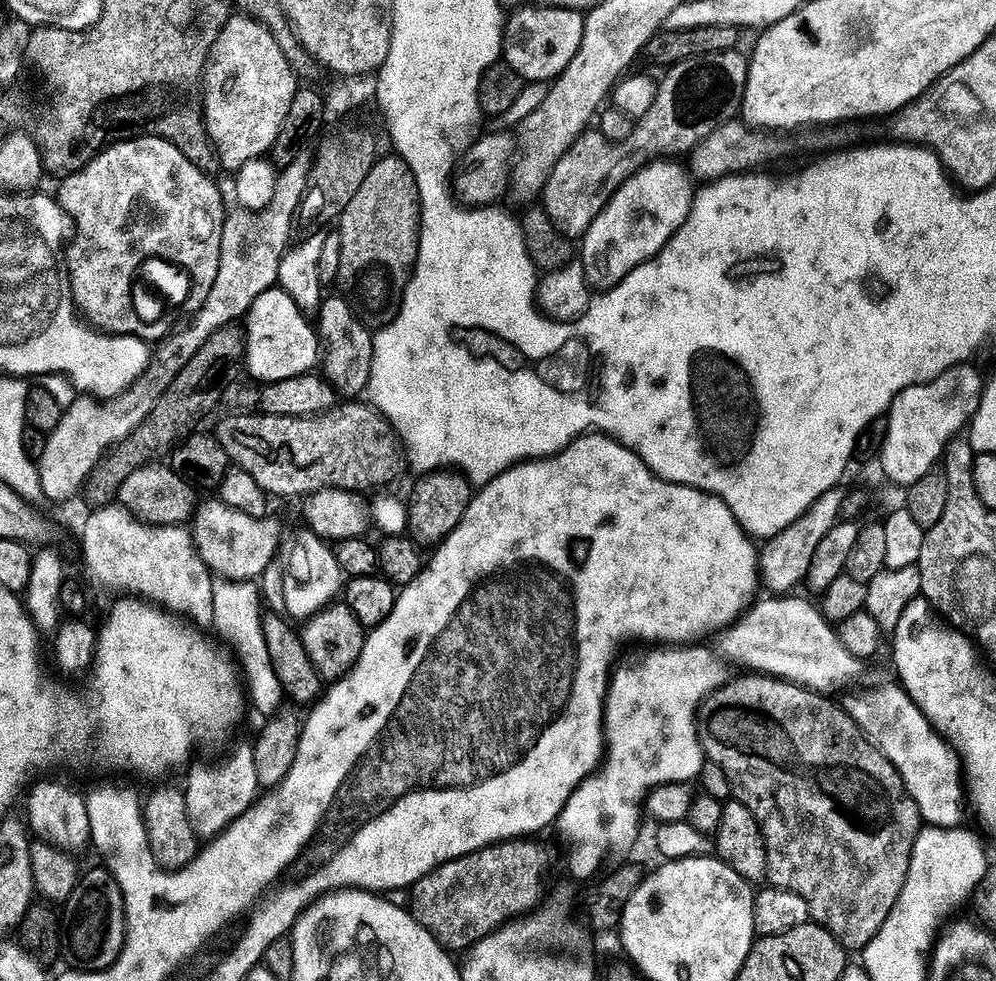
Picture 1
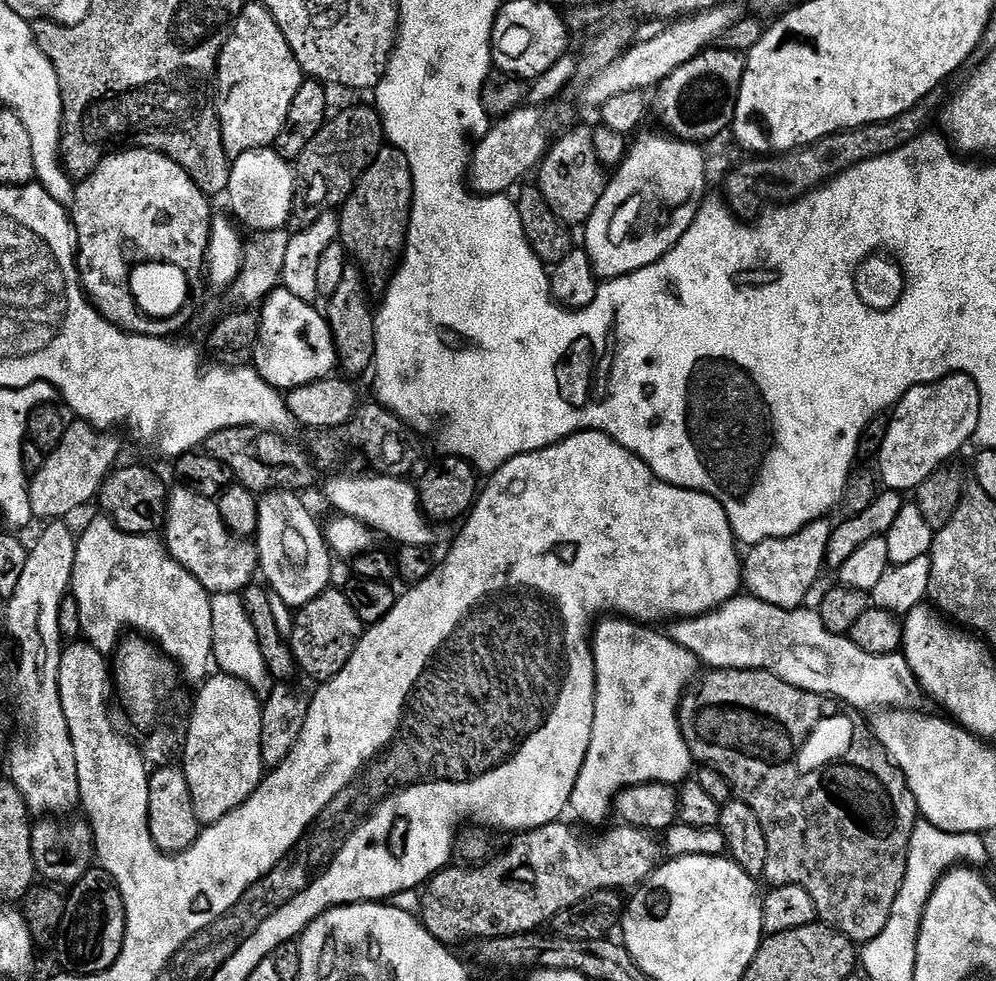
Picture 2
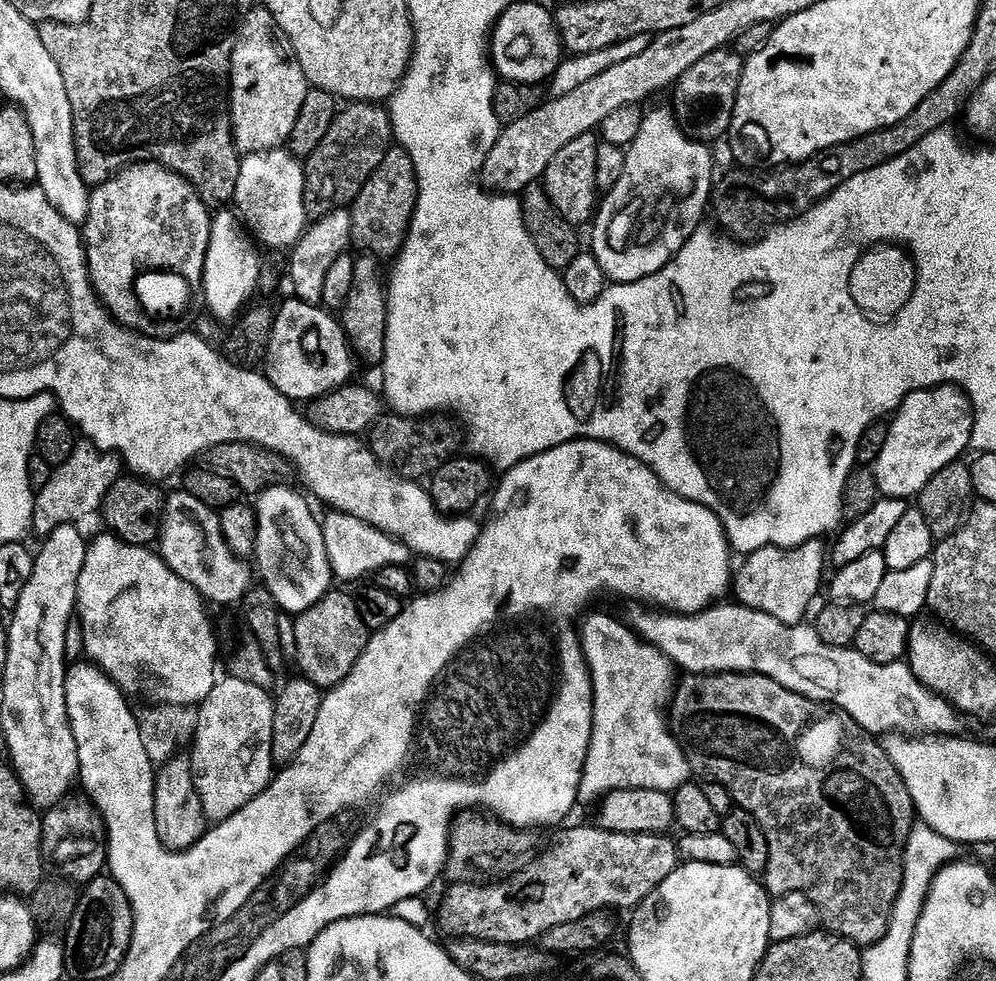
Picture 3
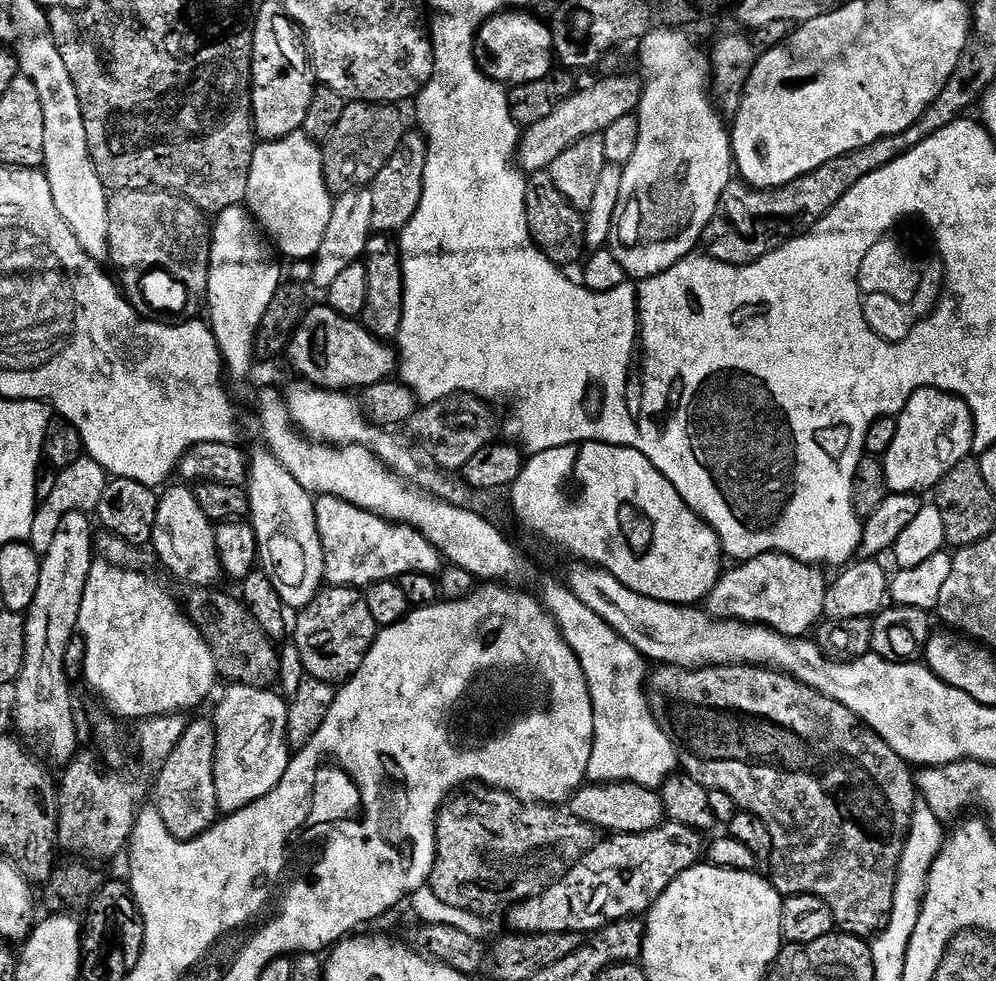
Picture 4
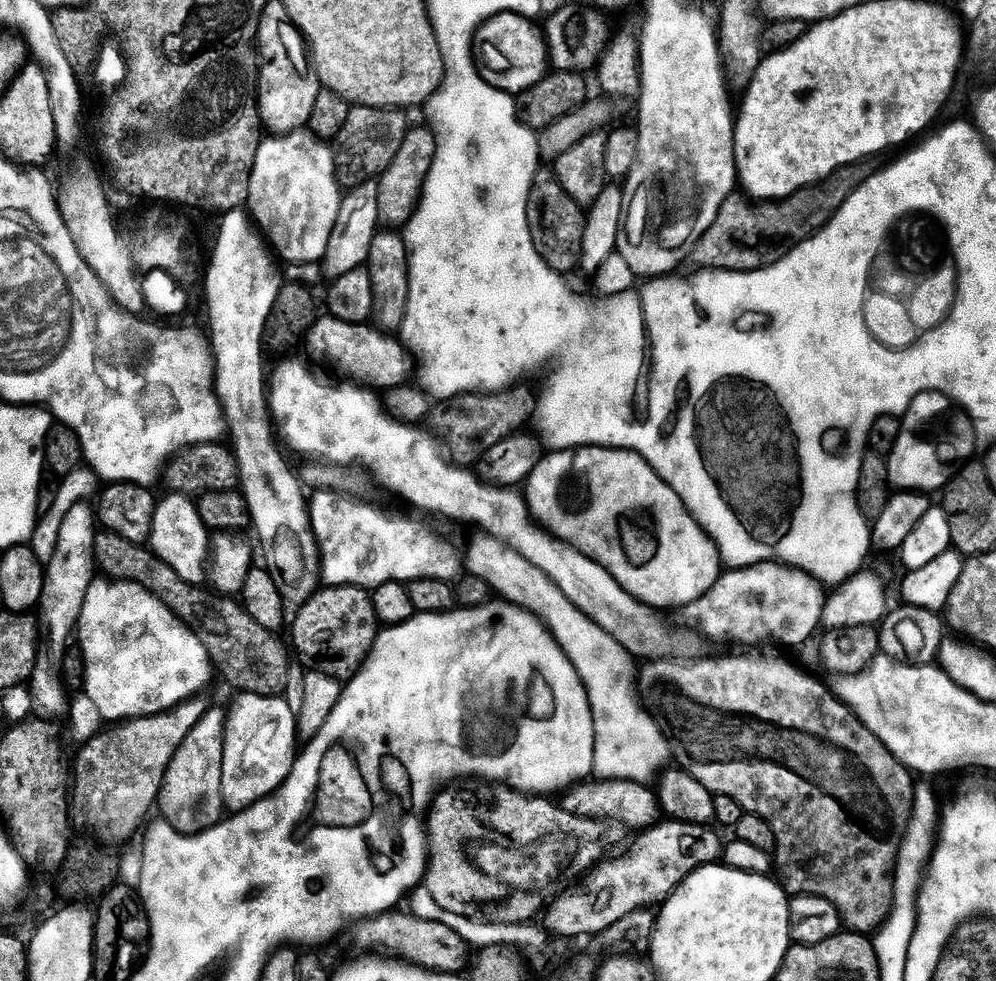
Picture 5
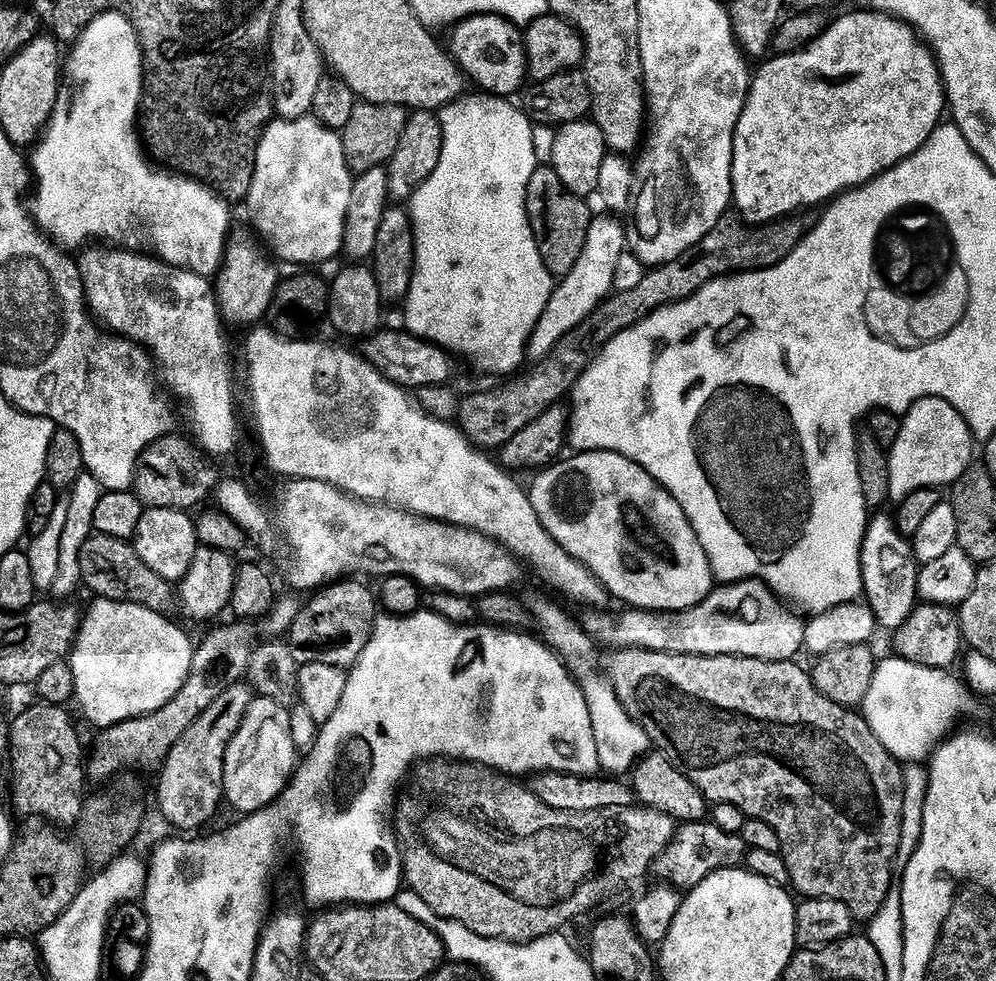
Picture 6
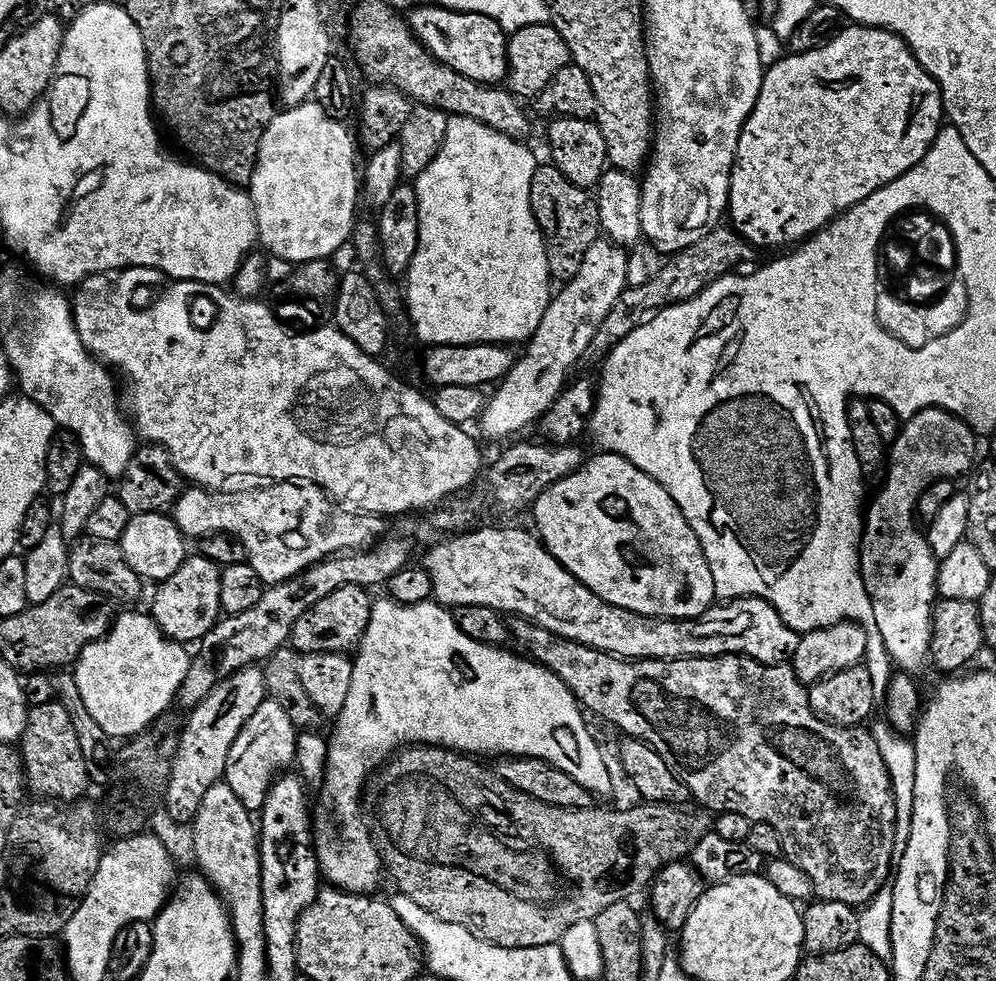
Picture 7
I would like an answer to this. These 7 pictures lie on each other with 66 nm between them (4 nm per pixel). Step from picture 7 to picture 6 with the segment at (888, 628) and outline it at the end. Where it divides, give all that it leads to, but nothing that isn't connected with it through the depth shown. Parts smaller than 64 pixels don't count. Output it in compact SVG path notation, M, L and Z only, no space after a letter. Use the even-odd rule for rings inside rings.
M927 396L914 402L911 410L903 413L900 433L888 452L889 501L904 500L923 488L944 488L956 484L962 474L973 467L974 437L966 418L942 398ZM876 514L869 519L868 529L864 532L864 545L860 551L860 569L864 579L863 595L881 629L899 630L918 607L918 561L912 553L909 537L904 537L896 529L896 524L890 517L880 515L884 514Z

